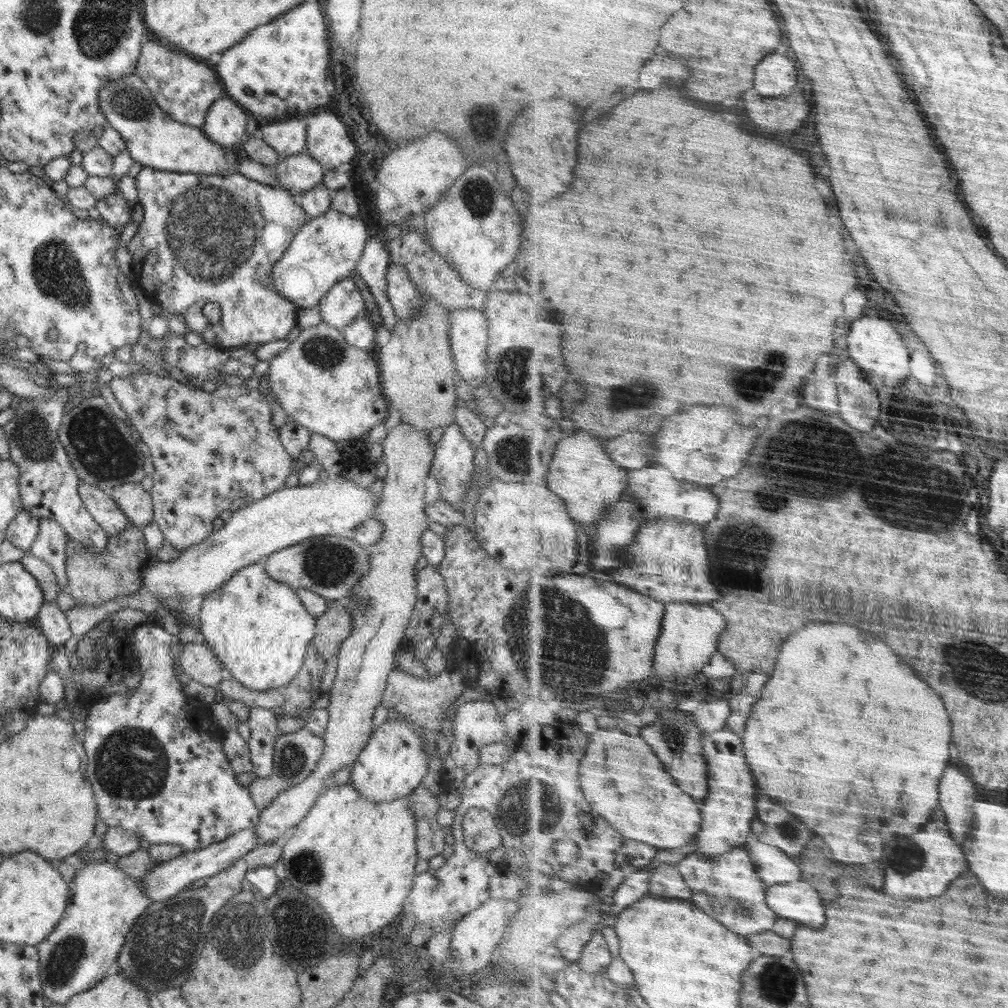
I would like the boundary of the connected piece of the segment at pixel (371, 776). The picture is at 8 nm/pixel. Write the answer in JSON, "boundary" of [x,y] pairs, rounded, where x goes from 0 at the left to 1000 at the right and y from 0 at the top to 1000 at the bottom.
{"boundary":[[[395,708],[369,725],[365,737],[348,760],[349,776],[361,793],[381,798],[386,794],[403,791],[413,783],[425,768],[425,748],[421,745],[420,729],[411,725],[413,717]]]}

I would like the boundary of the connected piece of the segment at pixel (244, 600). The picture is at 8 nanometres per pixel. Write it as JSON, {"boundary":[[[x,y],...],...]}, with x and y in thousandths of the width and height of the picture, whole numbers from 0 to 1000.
{"boundary":[[[260,557],[250,559],[250,561],[236,564],[236,566],[234,566],[232,570],[230,570],[223,578],[220,578],[216,584],[202,590],[198,606],[194,611],[195,614],[192,614],[192,616],[194,616],[194,623],[196,623],[198,627],[198,635],[209,643],[209,645],[214,649],[214,652],[220,656],[222,662],[228,665],[228,668],[233,675],[236,675],[236,677],[238,677],[240,680],[250,684],[251,686],[265,686],[269,683],[276,683],[278,681],[287,679],[300,664],[303,654],[309,646],[308,639],[314,631],[313,611],[308,609],[304,605],[304,602],[298,595],[298,592],[294,590],[293,584],[290,584],[290,582],[286,580],[282,580],[282,578],[278,578],[278,576],[274,576],[274,574],[270,574],[270,572],[268,572],[268,570],[262,566]]]}

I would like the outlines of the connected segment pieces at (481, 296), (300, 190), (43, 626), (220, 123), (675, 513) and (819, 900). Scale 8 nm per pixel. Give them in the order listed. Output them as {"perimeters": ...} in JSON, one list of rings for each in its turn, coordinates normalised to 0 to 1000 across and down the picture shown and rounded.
{"perimeters":[[[[400,228],[395,236],[385,239],[382,244],[385,247],[386,259],[401,262],[407,279],[413,282],[417,293],[428,294],[430,298],[446,308],[481,306],[486,288],[468,285],[466,281],[460,279],[437,251],[433,250],[426,241],[421,240],[421,236],[415,230]]],[[[306,151],[278,156],[272,169],[277,178],[277,186],[286,188],[296,204],[300,203],[300,194],[313,187],[323,171],[319,163]]],[[[44,597],[37,609],[38,621],[50,641],[61,641],[72,632],[67,613],[56,597]]],[[[230,96],[218,97],[206,107],[203,122],[198,128],[222,148],[230,148],[231,144],[243,138],[247,115],[243,107]]],[[[647,462],[639,466],[627,465],[623,472],[621,489],[631,491],[635,495],[635,500],[641,504],[638,520],[653,515],[673,515],[673,517],[687,517],[700,521],[713,511],[716,504],[714,491],[710,491],[708,485],[704,486],[702,482],[685,482],[683,486],[683,480],[671,476],[669,468],[663,462]]],[[[798,873],[763,880],[761,894],[775,910],[790,912],[808,921],[817,921],[821,915],[815,887]]]]}

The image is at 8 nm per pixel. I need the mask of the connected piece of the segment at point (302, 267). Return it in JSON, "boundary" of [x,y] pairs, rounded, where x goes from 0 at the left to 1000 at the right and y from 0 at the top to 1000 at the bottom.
{"boundary":[[[330,207],[314,215],[305,215],[305,220],[292,234],[290,241],[284,246],[284,250],[281,250],[280,256],[270,264],[269,275],[274,289],[296,306],[315,304],[327,285],[341,277],[341,275],[345,275],[347,270],[351,270],[365,236],[363,220],[357,215],[343,213]]]}

